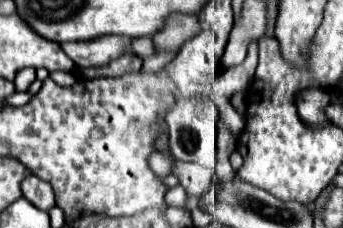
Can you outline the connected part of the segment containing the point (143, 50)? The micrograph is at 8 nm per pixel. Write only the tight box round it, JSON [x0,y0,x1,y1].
[131,38,153,58]

